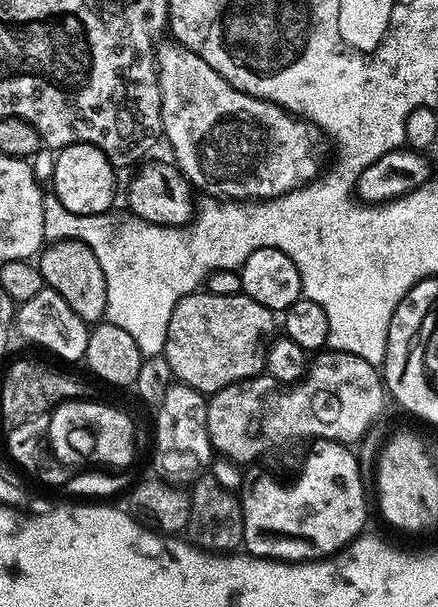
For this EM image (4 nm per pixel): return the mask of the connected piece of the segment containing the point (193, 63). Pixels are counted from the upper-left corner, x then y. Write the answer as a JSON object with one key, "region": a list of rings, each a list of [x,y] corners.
{"region":[[[167,39],[158,46],[155,63],[159,70],[159,86],[163,96],[161,119],[163,137],[175,152],[174,164],[179,166],[184,177],[211,199],[249,201],[279,197],[300,185],[315,179],[318,170],[315,153],[311,150],[311,133],[308,122],[274,105],[272,101],[262,101],[248,93],[234,89],[205,59],[189,51],[178,41]]]}

